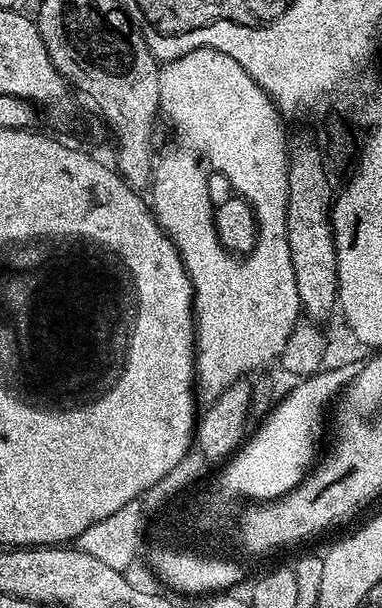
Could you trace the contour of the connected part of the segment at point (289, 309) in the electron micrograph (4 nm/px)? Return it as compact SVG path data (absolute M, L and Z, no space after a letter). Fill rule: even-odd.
M207 46L196 48L170 62L162 62L158 79L158 104L161 113L166 113L167 120L174 125L176 142L163 158L161 155L157 159L154 167L152 209L166 236L173 240L174 249L180 252L194 289L192 346L196 353L192 358L192 366L196 371L196 386L201 397L203 394L206 400L213 400L234 382L243 381L255 372L265 371L269 362L277 363L303 313L300 292L296 292L296 276L292 273L292 252L288 252L286 231L290 167L288 134L282 131L284 119L264 88L256 84L256 80L252 80L252 76L248 76L248 72L244 72L244 68L240 68L240 64L224 52ZM210 173L218 174L214 176L226 182L234 192L242 190L258 208L262 224L260 244L246 258L232 258L222 254L214 240L210 226L214 182Z

